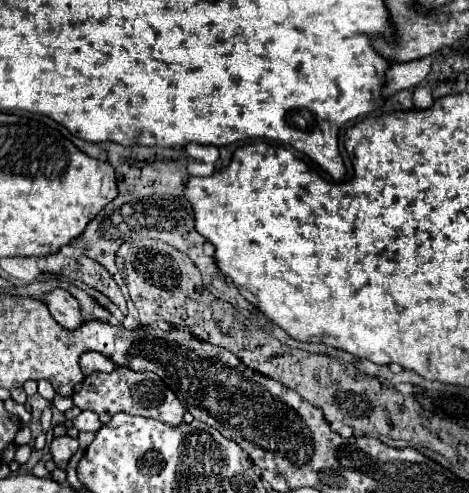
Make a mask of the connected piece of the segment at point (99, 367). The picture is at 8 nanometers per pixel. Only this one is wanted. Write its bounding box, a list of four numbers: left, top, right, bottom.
[80,351,114,375]

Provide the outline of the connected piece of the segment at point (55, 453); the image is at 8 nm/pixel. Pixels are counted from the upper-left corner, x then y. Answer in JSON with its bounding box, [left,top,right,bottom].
[50,435,78,469]

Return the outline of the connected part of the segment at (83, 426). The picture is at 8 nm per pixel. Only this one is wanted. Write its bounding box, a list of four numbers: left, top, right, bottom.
[72,411,102,433]

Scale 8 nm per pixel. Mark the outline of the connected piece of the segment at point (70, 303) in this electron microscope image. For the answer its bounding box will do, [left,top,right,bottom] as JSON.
[44,289,84,329]

